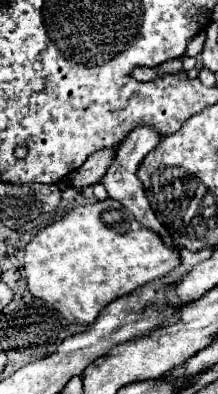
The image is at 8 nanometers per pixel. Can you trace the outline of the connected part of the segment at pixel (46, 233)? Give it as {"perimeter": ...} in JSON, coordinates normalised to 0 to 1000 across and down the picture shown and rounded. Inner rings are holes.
{"perimeter":[[[505,503],[321,533],[303,548],[183,584],[110,629],[110,685],[147,751],[220,766],[312,817],[385,827],[413,827],[450,807],[459,787],[514,761],[587,751],[697,711],[752,706],[817,670],[826,645],[807,629],[752,629],[716,589],[633,569],[560,518]]]}

